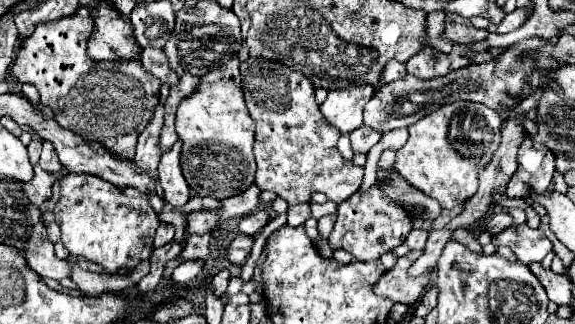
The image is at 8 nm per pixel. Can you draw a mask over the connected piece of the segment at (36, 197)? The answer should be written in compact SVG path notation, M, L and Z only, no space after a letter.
M40 165L34 167L34 179L30 183L24 183L24 195L30 203L42 205L52 195L52 183L60 177L64 177L68 171L62 169L60 173L46 173L40 169Z

